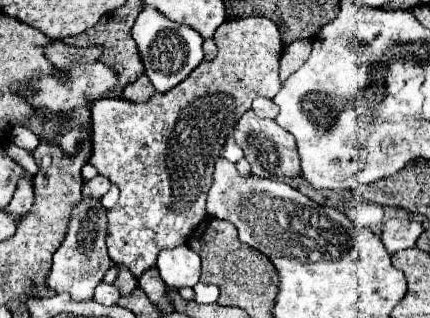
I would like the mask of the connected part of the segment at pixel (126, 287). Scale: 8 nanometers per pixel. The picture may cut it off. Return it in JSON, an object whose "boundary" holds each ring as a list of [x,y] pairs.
{"boundary":[[[120,266],[120,272],[114,280],[114,286],[118,286],[122,296],[126,296],[126,294],[132,294],[132,290],[138,288],[138,280],[130,274],[130,270],[126,266]]]}

